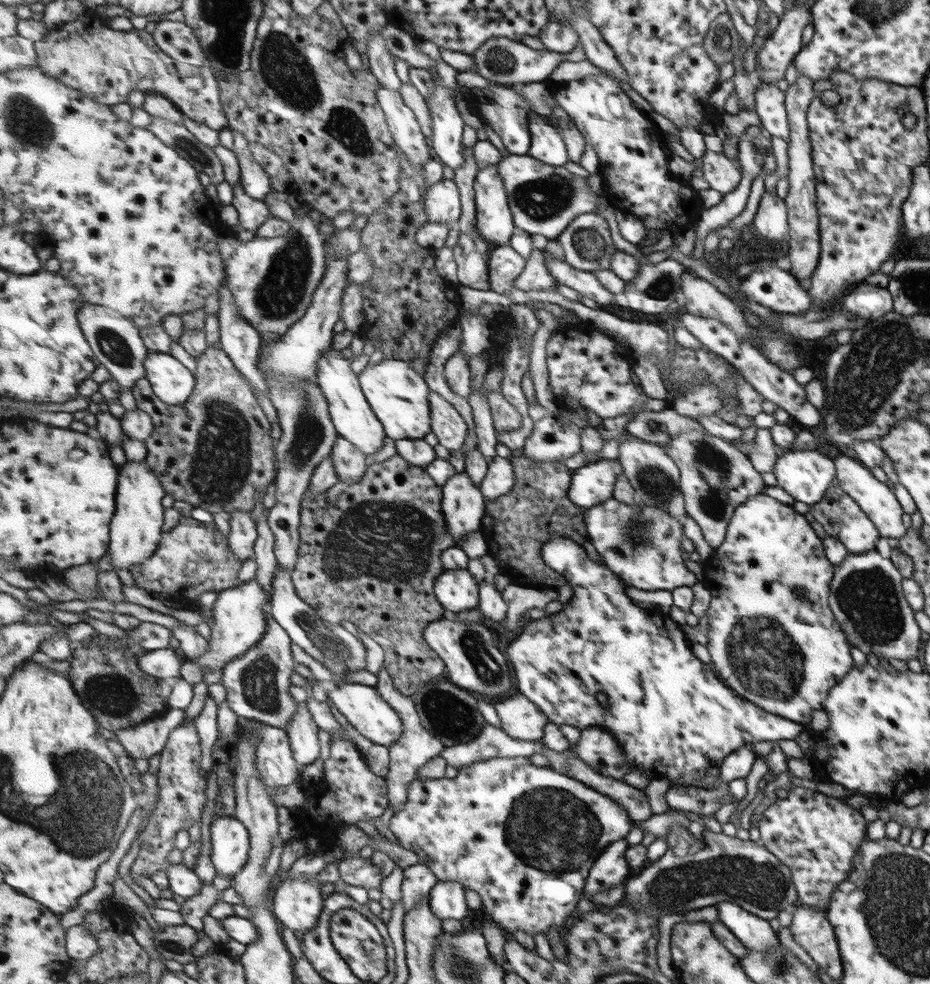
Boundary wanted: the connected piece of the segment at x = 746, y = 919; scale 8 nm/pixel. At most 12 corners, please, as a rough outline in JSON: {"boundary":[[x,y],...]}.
{"boundary":[[732,902],[715,906],[719,922],[743,947],[779,947],[767,920]]}

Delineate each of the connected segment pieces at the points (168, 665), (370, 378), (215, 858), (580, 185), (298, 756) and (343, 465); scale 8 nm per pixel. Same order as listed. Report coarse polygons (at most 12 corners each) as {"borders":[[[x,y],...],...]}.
{"borders":[[[175,649],[149,651],[138,657],[151,676],[173,681],[187,660]],[[384,358],[359,380],[389,439],[432,431],[429,386]],[[237,817],[211,822],[210,860],[235,880],[250,861],[250,831]],[[529,155],[498,163],[517,229],[558,239],[597,195]],[[307,703],[299,706],[286,732],[295,760],[304,767],[321,756],[320,728]],[[339,436],[332,454],[340,481],[361,482],[363,451]]]}

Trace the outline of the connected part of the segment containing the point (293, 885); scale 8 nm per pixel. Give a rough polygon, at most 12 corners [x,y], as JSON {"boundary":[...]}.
{"boundary":[[340,862],[315,878],[281,882],[276,918],[300,936],[314,930],[325,907],[323,884],[341,880]]}

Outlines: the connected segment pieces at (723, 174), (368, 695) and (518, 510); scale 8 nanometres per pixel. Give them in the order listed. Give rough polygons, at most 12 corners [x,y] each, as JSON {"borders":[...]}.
{"borders":[[[705,149],[702,179],[725,196],[740,170],[725,155]],[[347,682],[327,696],[351,726],[387,747],[406,730],[375,686]],[[511,452],[515,487],[482,533],[512,583],[571,590],[541,550],[587,539],[572,472]]]}

